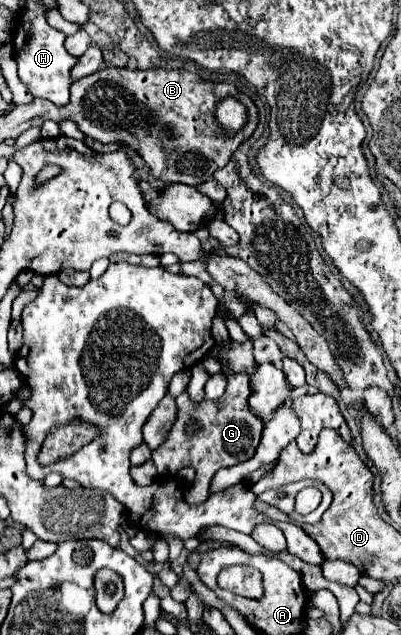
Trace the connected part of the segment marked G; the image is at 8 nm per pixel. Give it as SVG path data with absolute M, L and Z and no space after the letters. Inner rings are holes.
M227 363L222 364L222 372L229 377L229 387L223 397L215 401L203 401L197 407L189 401L187 393L181 393L176 397L179 417L175 421L175 427L171 429L171 435L167 437L163 447L159 447L159 451L153 451L153 461L161 477L173 477L183 467L193 467L197 471L193 483L183 495L189 505L199 505L209 497L207 489L215 471L219 471L221 467L233 467L237 463L251 459L263 433L263 419L249 407L249 395L251 395L249 375L231 371ZM191 417L201 421L201 431L199 435L193 435L193 437L185 435L185 425L189 423Z

